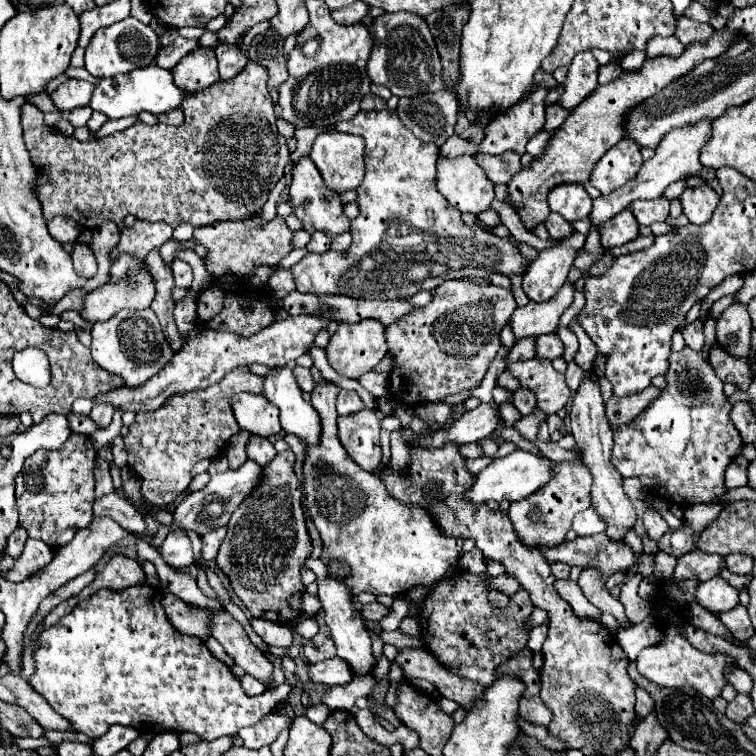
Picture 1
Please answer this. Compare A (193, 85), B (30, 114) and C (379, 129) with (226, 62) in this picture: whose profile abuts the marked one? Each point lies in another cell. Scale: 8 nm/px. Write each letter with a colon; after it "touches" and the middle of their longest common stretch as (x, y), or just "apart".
A: touches (217, 62)
B: touches (235, 75)
C: apart

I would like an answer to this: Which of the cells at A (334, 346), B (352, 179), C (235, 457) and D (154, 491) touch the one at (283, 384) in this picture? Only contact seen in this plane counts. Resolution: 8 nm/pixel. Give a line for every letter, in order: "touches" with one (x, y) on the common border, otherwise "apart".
A: apart
B: apart
C: apart
D: touches (263, 384)

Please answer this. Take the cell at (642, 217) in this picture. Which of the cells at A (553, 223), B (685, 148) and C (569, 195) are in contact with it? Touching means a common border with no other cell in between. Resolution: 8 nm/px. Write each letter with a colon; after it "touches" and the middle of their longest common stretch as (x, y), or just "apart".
A: apart
B: touches (644, 199)
C: apart

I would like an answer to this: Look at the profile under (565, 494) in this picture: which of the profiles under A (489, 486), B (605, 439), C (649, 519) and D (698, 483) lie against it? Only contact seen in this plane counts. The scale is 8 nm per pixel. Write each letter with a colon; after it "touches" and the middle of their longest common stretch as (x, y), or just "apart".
A: touches (538, 488)
B: touches (590, 473)
C: apart
D: apart

